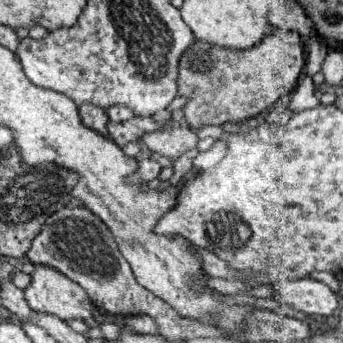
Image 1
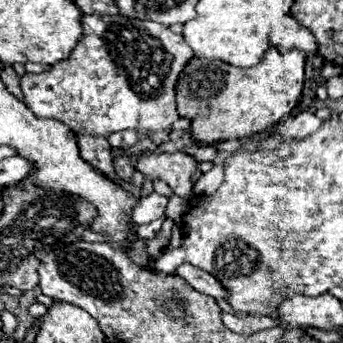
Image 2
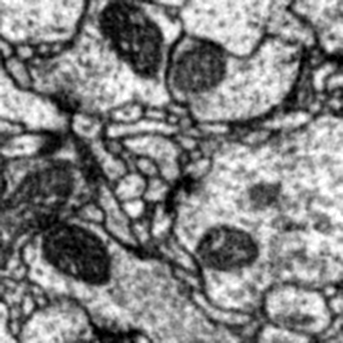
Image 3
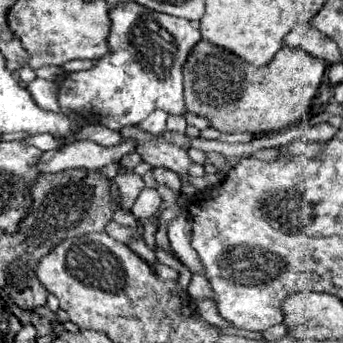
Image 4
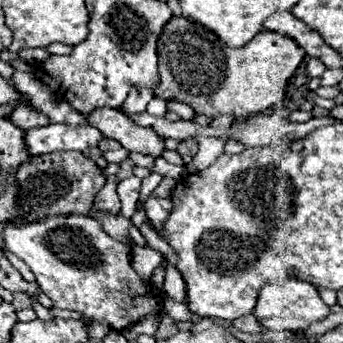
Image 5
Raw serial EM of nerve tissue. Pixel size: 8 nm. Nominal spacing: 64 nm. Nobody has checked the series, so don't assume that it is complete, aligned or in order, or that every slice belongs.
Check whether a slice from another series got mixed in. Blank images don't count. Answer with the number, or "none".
none

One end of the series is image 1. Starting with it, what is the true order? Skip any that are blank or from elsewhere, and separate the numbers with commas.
1, 2, 3, 4, 5

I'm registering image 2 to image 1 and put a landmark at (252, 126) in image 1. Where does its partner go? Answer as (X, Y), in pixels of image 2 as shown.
(257, 148)

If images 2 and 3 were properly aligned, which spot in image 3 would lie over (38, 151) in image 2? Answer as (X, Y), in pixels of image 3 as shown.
(33, 129)

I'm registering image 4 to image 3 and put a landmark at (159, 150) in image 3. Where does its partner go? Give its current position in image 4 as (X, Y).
(179, 163)

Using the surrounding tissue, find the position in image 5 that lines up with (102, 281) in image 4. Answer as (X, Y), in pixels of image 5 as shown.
(83, 263)

